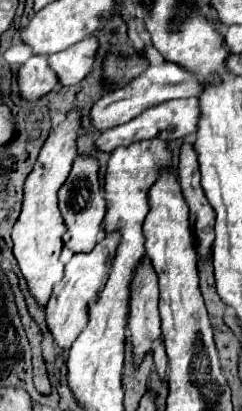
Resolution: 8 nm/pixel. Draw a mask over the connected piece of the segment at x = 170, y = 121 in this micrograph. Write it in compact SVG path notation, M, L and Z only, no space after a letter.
M188 97L188 99L176 99L176 101L168 101L168 103L160 103L148 111L144 111L142 115L138 115L136 119L120 125L120 127L112 127L108 131L104 131L98 139L96 145L102 151L114 151L120 145L130 145L136 141L144 141L146 139L182 139L186 135L196 133L196 123L200 119L200 101L198 97Z

